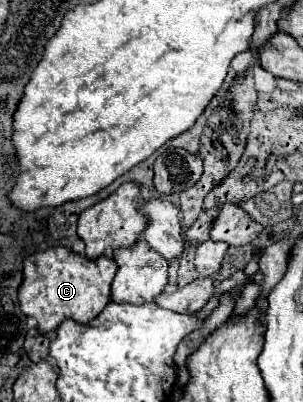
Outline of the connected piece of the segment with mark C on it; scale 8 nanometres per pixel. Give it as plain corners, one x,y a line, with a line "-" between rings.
50,248
24,260
24,282
18,290
20,310
38,322
38,332
48,334
70,318
78,324
86,324
98,316
110,298
110,284
116,274
116,262
108,256
88,260
66,248

